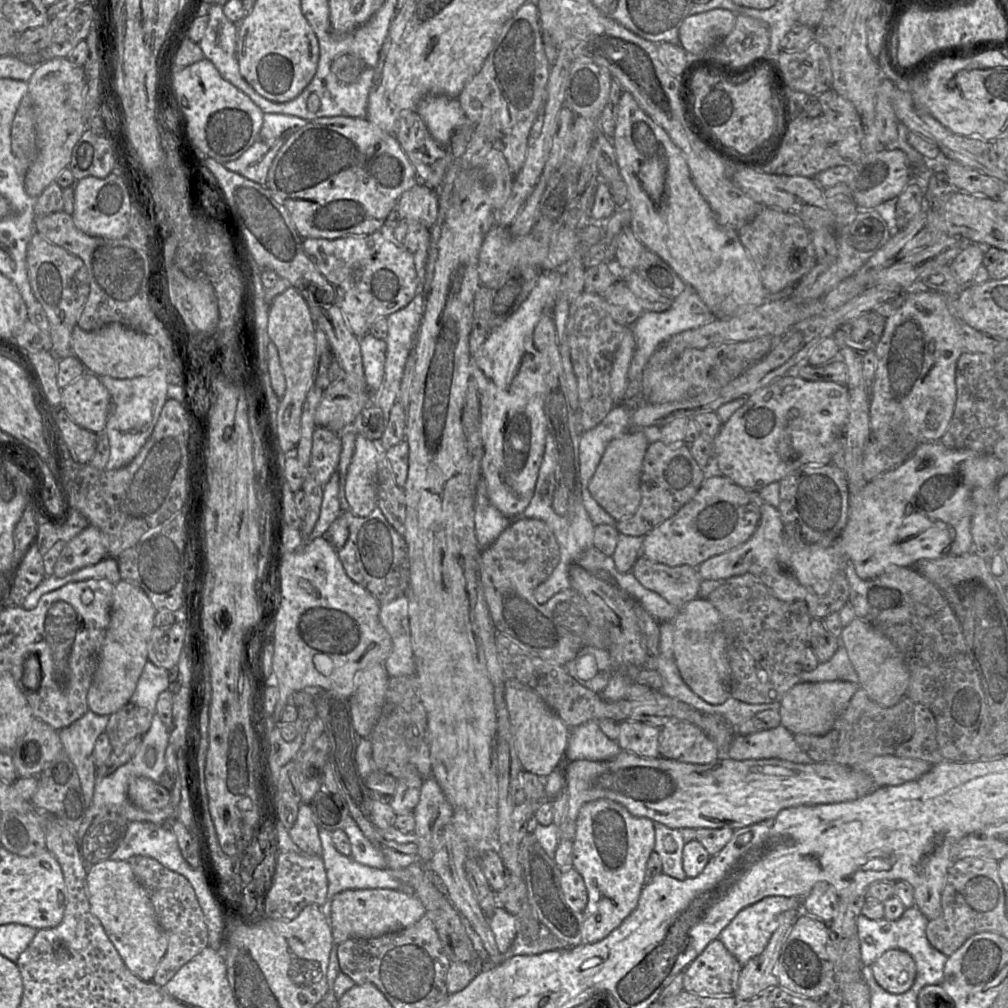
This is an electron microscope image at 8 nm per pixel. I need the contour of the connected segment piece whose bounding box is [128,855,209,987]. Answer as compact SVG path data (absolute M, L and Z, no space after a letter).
M136 855L128 862L148 893L156 917L168 936L167 951L152 979L155 984L164 987L183 965L208 947L208 927L195 891L184 876L169 870L151 857Z

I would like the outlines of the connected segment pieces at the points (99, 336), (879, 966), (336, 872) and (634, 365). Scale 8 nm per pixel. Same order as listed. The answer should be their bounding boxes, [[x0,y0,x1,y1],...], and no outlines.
[[70,322,160,378],[869,949,917,994],[319,828,422,900],[628,285,715,381]]

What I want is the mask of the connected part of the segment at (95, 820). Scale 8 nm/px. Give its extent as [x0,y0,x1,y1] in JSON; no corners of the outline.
[76,714,181,868]

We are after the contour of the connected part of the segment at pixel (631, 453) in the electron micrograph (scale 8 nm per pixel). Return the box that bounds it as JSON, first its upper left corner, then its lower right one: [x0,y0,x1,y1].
[588,431,648,521]

